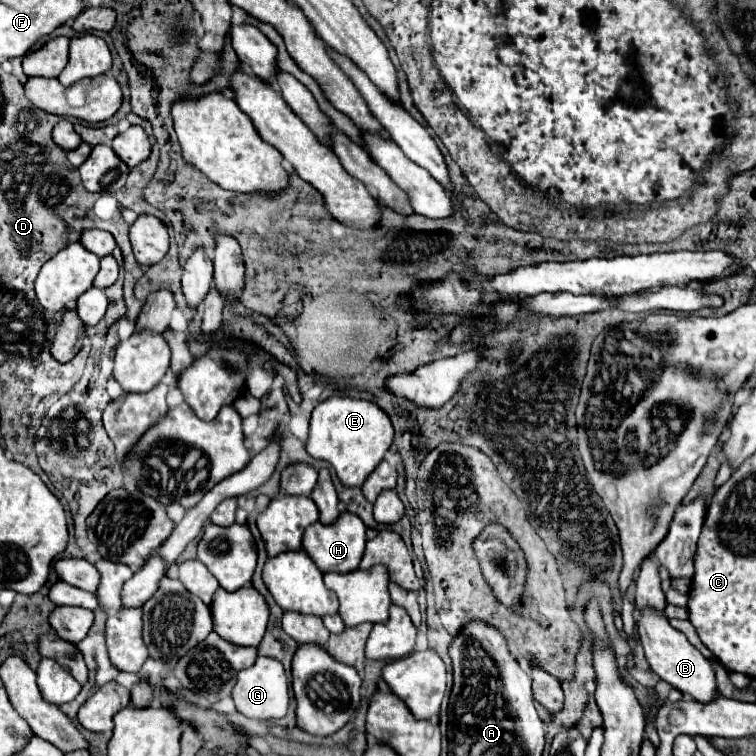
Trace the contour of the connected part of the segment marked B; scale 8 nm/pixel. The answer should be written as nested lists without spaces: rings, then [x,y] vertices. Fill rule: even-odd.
[[[646,607],[640,611],[640,621],[638,621],[638,633],[640,633],[640,643],[646,651],[646,659],[652,667],[652,671],[666,683],[670,683],[674,689],[678,689],[682,695],[692,697],[698,703],[710,703],[718,697],[718,687],[716,687],[716,673],[712,663],[694,647],[688,643],[688,639],[676,631],[666,617],[658,615],[654,609]]]

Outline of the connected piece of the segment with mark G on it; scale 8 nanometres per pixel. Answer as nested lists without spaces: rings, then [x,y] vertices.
[[[258,657],[256,663],[248,669],[242,669],[238,673],[238,681],[232,689],[232,699],[236,703],[236,709],[250,717],[250,719],[280,719],[288,711],[290,695],[288,695],[288,679],[284,675],[284,667],[280,661],[274,661],[270,657]]]

